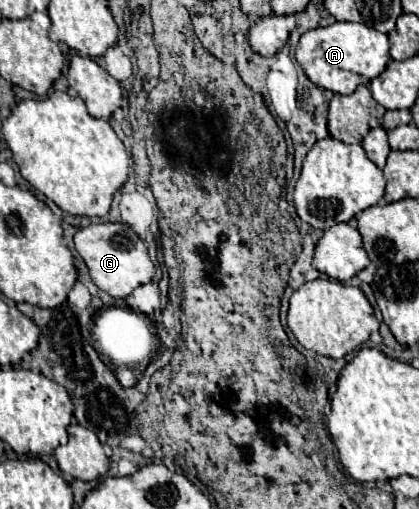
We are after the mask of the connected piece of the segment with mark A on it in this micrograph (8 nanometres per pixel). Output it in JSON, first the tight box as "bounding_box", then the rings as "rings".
{"bounding_box":[297,23,389,95],"rings":[[[333,23],[329,27],[317,27],[301,35],[297,45],[297,63],[303,67],[305,75],[321,89],[329,89],[333,93],[349,95],[357,89],[357,85],[369,85],[387,63],[389,57],[389,39],[385,33],[371,29],[363,23]]]}

